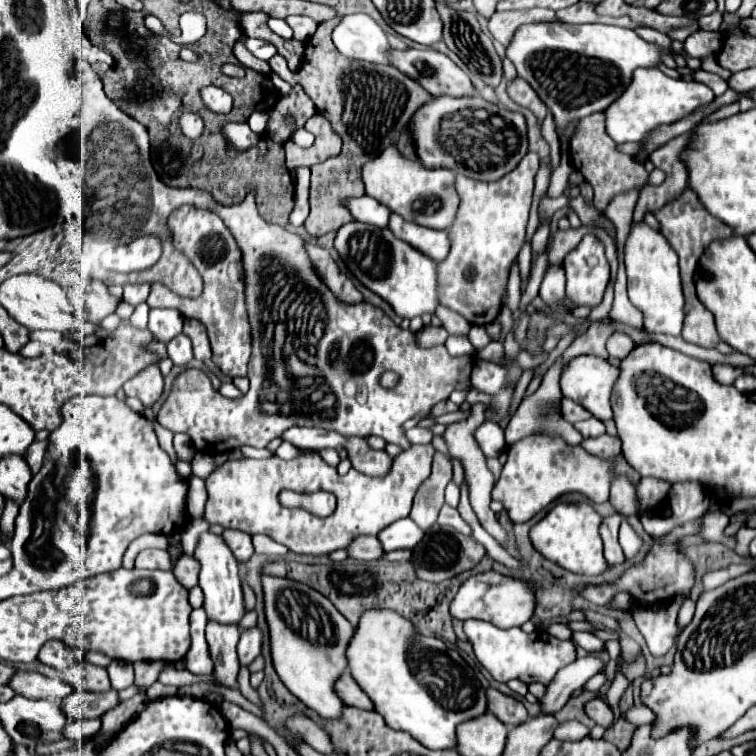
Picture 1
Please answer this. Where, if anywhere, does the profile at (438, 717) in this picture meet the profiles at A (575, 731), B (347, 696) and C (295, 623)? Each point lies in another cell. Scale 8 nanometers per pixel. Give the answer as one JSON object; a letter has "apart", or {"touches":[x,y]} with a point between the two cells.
{"A":"apart","B":{"touches":[361,688]},"C":{"touches":[346,647]}}

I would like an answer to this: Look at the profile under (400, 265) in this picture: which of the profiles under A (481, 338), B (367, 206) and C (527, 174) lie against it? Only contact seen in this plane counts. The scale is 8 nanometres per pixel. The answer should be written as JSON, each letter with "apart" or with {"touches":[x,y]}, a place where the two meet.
{"A":"apart","B":{"touches":[368,223]},"C":{"touches":[437,283]}}

